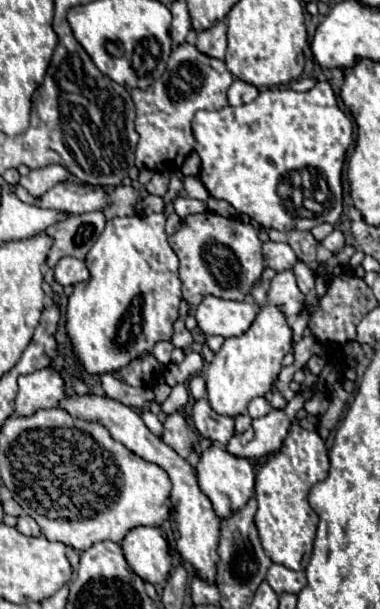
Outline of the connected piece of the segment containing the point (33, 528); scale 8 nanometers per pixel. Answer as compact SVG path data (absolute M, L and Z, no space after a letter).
M20 515L16 529L18 529L22 535L28 535L28 537L40 537L40 535L42 535L38 523L36 523L30 515Z

